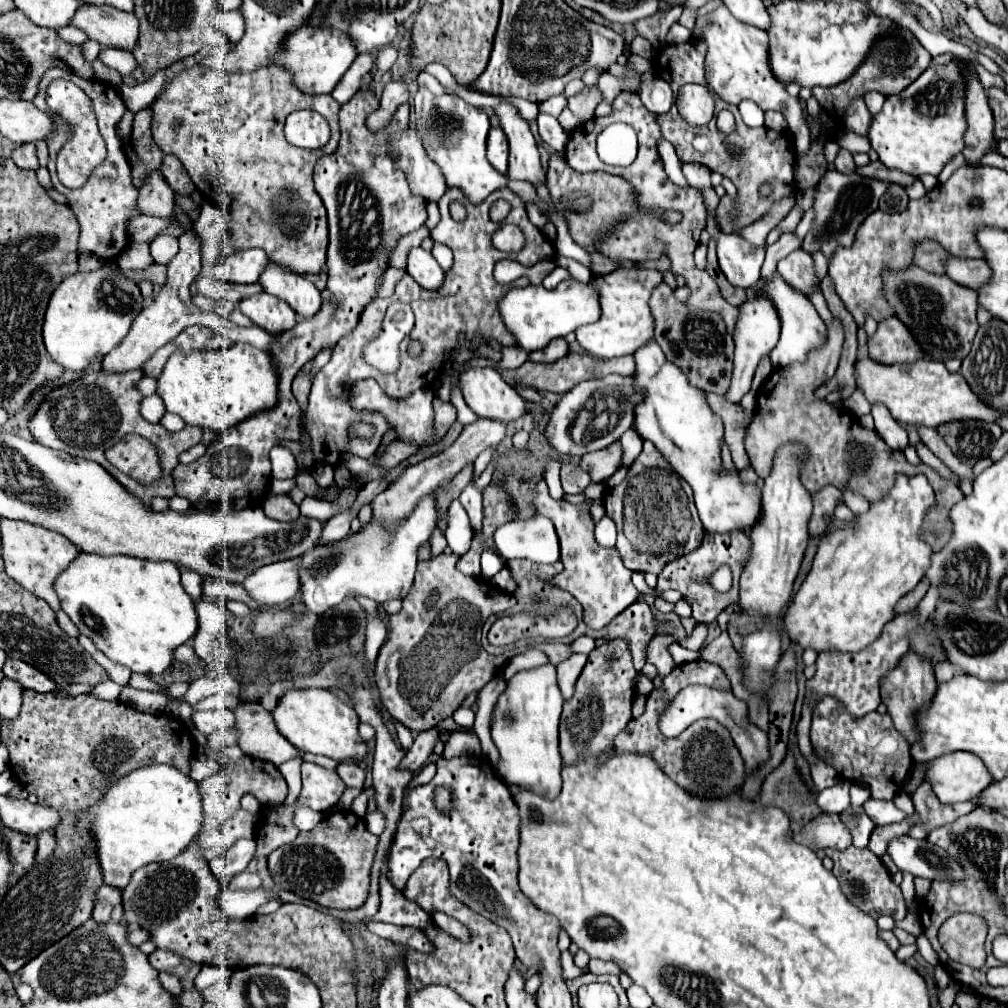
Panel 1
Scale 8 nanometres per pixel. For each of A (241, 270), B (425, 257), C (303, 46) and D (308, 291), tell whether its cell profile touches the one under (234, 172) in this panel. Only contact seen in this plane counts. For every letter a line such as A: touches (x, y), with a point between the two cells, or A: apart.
A: touches (257, 247)
B: apart
C: touches (295, 84)
D: touches (287, 267)

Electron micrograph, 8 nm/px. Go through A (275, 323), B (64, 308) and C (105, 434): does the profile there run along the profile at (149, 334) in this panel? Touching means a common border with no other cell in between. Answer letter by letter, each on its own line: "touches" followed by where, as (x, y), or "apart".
A: touches (263, 329)
B: touches (125, 335)
C: touches (118, 372)

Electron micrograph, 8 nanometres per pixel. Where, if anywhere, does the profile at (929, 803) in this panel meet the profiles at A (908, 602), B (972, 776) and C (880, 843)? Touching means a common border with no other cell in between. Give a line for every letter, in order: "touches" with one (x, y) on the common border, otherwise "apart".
A: apart
B: touches (938, 797)
C: touches (915, 822)

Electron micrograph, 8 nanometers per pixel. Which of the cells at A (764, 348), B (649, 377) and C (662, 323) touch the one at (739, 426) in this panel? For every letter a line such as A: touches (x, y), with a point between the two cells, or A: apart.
A: touches (730, 401)
B: touches (718, 414)
C: touches (715, 393)

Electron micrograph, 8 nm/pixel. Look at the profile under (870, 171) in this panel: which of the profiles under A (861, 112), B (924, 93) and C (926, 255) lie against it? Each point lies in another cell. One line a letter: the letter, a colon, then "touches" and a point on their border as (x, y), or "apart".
A: apart
B: touches (897, 169)
C: apart

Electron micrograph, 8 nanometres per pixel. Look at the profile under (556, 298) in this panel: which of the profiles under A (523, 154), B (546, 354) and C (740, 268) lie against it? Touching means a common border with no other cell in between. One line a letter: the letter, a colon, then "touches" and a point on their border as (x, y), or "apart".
A: apart
B: touches (547, 344)
C: apart

